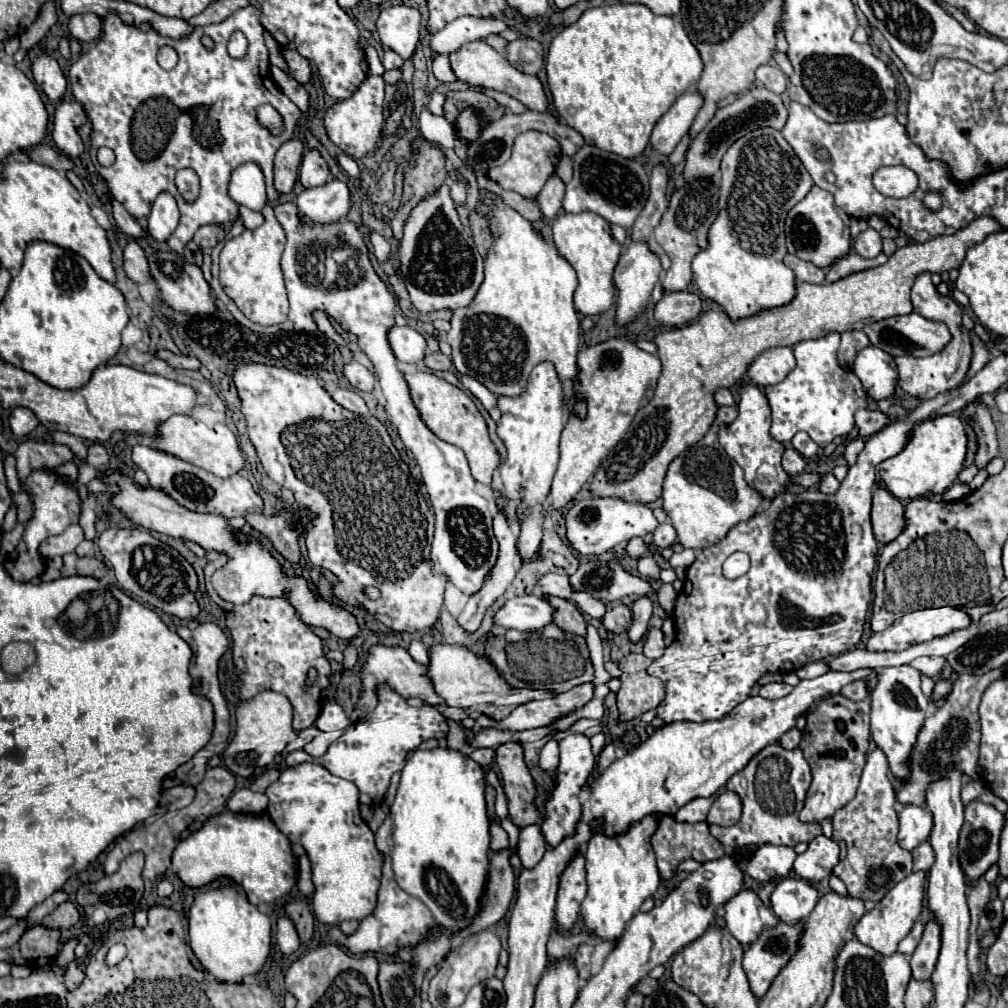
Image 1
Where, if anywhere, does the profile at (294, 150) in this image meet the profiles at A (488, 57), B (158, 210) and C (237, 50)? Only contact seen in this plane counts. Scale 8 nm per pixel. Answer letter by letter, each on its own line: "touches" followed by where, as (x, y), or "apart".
A: apart
B: apart
C: apart

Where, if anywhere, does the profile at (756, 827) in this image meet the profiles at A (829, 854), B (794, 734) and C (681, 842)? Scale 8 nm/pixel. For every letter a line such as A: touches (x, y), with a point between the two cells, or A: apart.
A: touches (814, 837)
B: touches (786, 749)
C: touches (716, 838)

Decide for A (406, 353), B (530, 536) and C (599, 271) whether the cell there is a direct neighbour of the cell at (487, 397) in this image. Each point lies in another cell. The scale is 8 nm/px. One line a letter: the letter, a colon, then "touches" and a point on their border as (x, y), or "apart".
A: apart
B: touches (499, 409)
C: apart

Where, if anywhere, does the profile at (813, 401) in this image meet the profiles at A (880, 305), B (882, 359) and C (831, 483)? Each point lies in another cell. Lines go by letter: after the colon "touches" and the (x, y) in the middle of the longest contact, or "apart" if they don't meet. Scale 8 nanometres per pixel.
A: touches (817, 338)
B: touches (862, 385)
C: apart

